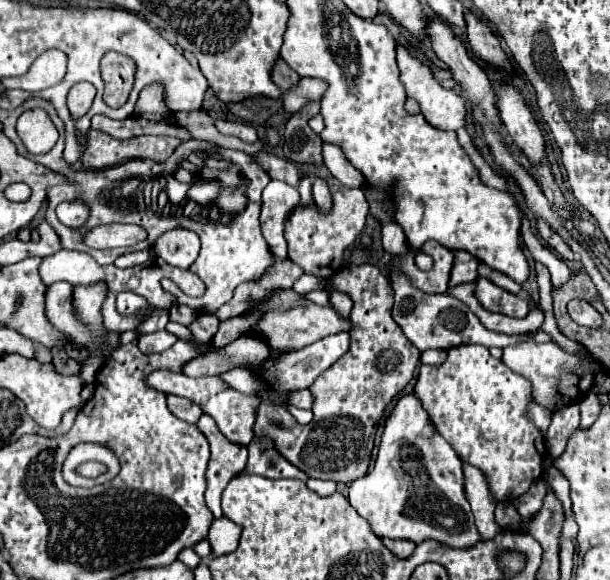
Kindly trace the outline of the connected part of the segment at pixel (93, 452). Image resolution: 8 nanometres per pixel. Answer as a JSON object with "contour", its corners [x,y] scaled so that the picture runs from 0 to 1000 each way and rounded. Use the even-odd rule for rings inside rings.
{"contour":[[[130,764],[113,778],[110,791],[103,795],[103,826],[120,840],[156,840],[156,836],[182,829],[192,816],[195,816],[195,791],[189,788],[189,781],[179,771],[169,771],[162,764]],[[136,795],[162,795],[162,798],[175,802],[175,816],[162,819],[159,826],[139,826],[139,822],[126,819],[123,809]]]}

